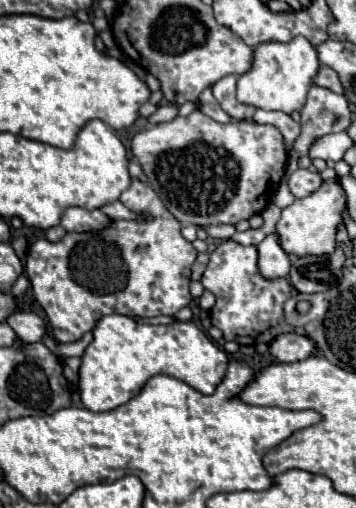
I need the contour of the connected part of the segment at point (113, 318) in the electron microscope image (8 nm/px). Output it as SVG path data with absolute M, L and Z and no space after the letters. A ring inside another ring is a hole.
M106 315L94 327L94 341L82 355L80 397L94 413L112 411L136 397L154 375L176 377L204 395L212 395L224 379L229 359L194 321L170 325L144 325L124 315Z

